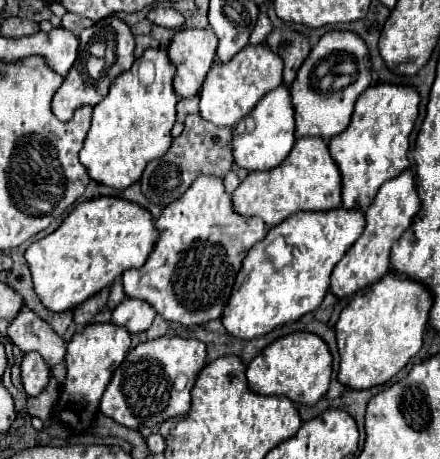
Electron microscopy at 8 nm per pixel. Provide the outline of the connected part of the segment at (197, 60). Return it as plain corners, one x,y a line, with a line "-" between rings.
210,28
178,30
168,46
168,58
176,68
174,90
180,98
198,94
210,66
216,60
218,36

